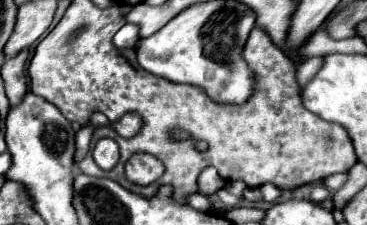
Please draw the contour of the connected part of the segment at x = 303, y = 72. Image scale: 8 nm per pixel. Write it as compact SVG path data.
M314 57L314 59L308 59L302 65L298 65L298 77L300 77L298 83L300 83L300 87L304 87L316 75L316 71L322 67L322 63L324 63L324 57Z

